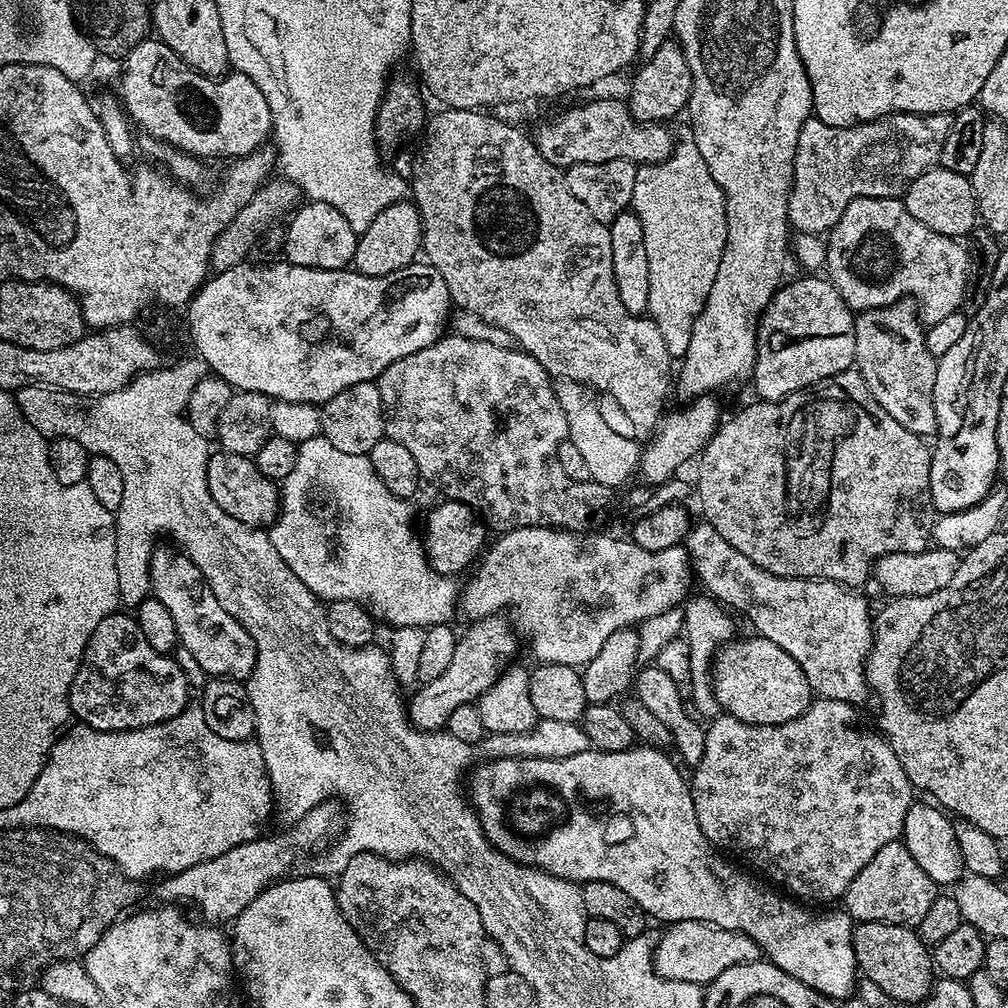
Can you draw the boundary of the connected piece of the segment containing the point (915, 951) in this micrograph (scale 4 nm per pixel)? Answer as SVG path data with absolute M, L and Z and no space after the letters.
M859 922L852 930L852 949L856 955L859 975L886 990L886 994L890 994L890 998L897 1005L914 1006L931 992L934 961L929 945L920 939L916 928L890 922Z

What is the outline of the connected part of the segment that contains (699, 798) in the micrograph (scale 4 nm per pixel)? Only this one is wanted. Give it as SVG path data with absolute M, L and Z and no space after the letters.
M816 698L801 716L781 724L747 724L727 714L720 714L720 717L717 715L711 721L713 724L709 723L706 728L706 754L702 754L702 762L690 776L694 814L709 844L717 850L741 856L746 863L753 864L762 875L769 876L773 885L781 884L776 886L801 901L839 901L850 882L854 882L854 874L858 874L858 870L862 870L862 866L866 866L866 862L870 862L870 858L874 858L874 854L878 854L878 850L882 850L886 842L894 842L903 837L906 810L910 810L914 802L914 789L906 770L902 770L902 762L898 762L898 754L894 754L894 750L879 731L867 732L864 728L855 728L852 723L856 720L856 712L857 709L846 702Z

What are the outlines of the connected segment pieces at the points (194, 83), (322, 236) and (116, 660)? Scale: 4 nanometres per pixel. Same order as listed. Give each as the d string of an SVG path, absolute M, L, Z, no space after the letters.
M158 38L143 40L134 50L123 57L124 69L120 72L120 92L118 99L127 112L127 117L137 129L152 135L151 139L178 148L189 156L205 158L204 156L228 156L235 158L255 152L257 148L265 147L264 140L273 135L272 115L266 97L262 90L246 78L246 74L232 70L219 79L204 76L196 72L170 46L166 46Z
M317 200L301 203L291 213L286 227L288 233L282 256L287 263L322 270L344 270L351 265L358 239L358 229L350 226L350 222L342 218L342 214L334 210L332 204Z
M124 610L111 612L106 618L102 618L102 622L98 622L98 626L94 626L94 634L90 634L90 642L86 642L86 650L80 659L78 670L74 674L74 682L68 691L68 711L79 723L90 726L94 730L102 730L103 732L129 732L130 730L138 730L146 726L154 726L166 722L170 718L174 718L185 708L189 707L188 700L188 676L184 673L184 668L175 660L176 656L167 652L159 652L154 650L154 646L150 646L150 642L146 642L146 638L142 634L142 630L136 624L135 615L124 613Z

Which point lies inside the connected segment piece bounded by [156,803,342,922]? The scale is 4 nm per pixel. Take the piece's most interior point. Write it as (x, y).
(223, 886)

